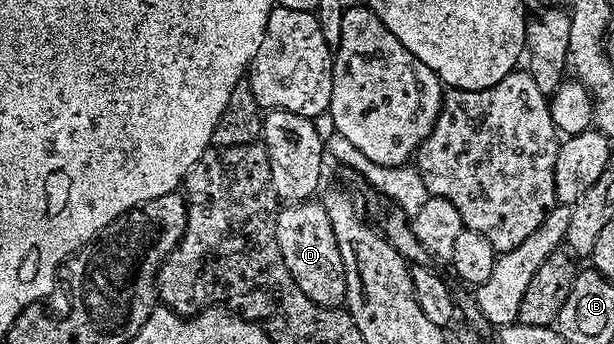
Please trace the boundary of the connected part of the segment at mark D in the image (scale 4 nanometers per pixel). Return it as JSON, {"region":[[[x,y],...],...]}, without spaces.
{"region":[[[311,198],[287,203],[278,213],[276,239],[280,242],[280,253],[284,254],[284,266],[288,266],[296,286],[320,306],[341,308],[346,302],[344,248],[336,242],[336,234],[332,234],[325,203],[316,201]]]}

